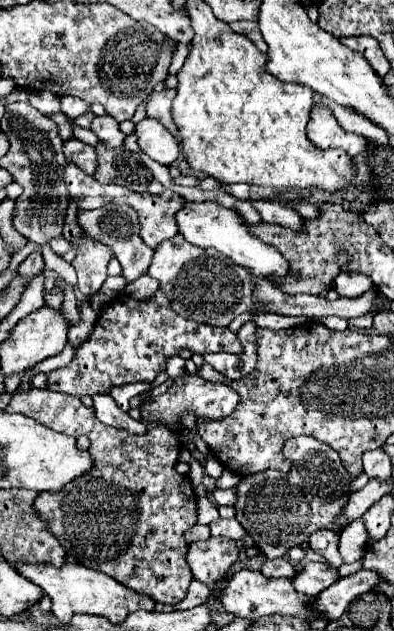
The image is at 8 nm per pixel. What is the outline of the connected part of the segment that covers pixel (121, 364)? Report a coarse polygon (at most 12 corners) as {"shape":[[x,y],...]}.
{"shape":[[161,289],[119,295],[47,389],[151,383],[165,361],[243,353],[231,329],[173,313]]}

